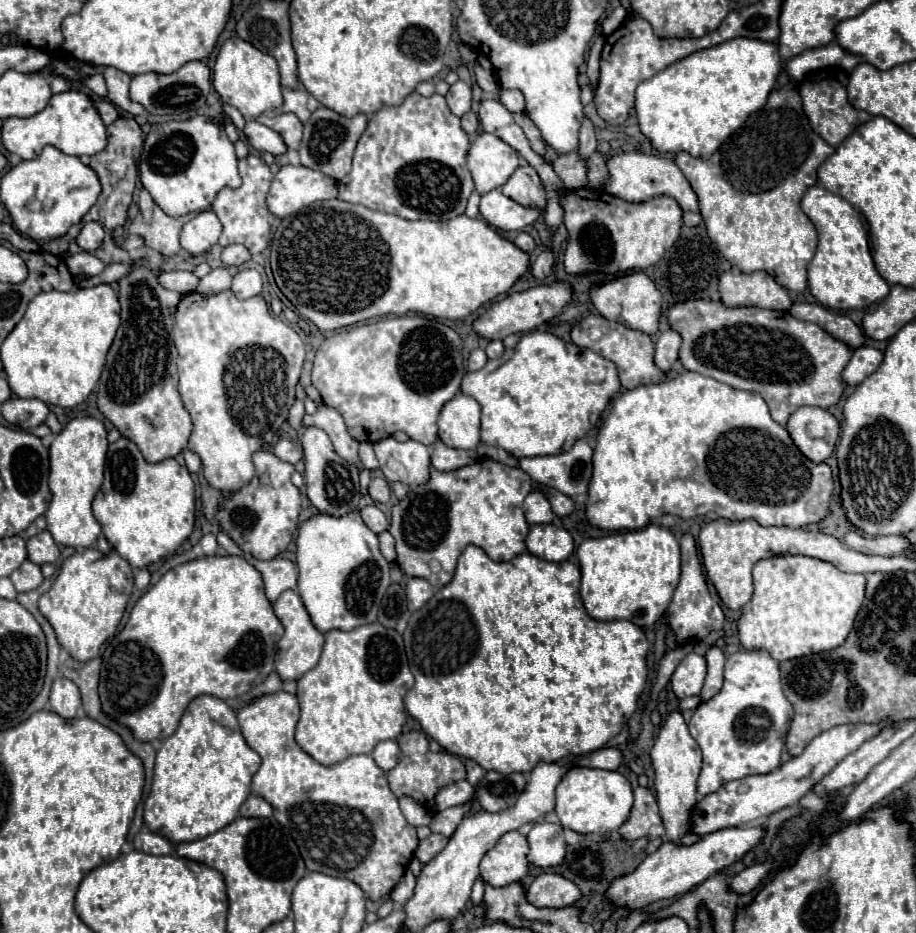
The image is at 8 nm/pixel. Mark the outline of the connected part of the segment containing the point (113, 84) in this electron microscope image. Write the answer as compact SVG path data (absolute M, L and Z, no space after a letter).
M107 68L103 76L105 76L105 82L107 82L109 100L111 100L115 106L119 106L121 110L125 110L125 112L129 112L129 114L133 114L133 116L145 114L145 108L129 98L131 76L129 76L127 72L121 72L121 70L117 70L117 68Z

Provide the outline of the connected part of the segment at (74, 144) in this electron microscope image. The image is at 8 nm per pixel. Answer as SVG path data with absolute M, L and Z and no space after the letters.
M67 90L61 94L51 96L45 110L29 118L7 118L1 128L3 146L11 152L21 156L23 160L33 160L39 156L43 146L51 144L65 154L71 156L93 156L107 146L105 124L93 104L93 98L83 90Z

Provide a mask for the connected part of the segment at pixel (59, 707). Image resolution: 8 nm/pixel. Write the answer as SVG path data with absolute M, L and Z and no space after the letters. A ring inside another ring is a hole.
M59 676L59 678L53 682L49 702L51 702L51 710L57 712L59 716L63 716L63 718L75 718L77 708L81 706L79 688L77 688L75 682L71 682L69 678Z

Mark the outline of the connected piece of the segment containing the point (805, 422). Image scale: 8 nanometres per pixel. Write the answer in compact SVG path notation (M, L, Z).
M801 406L787 422L795 446L811 460L825 462L835 450L839 438L837 418L819 406Z

